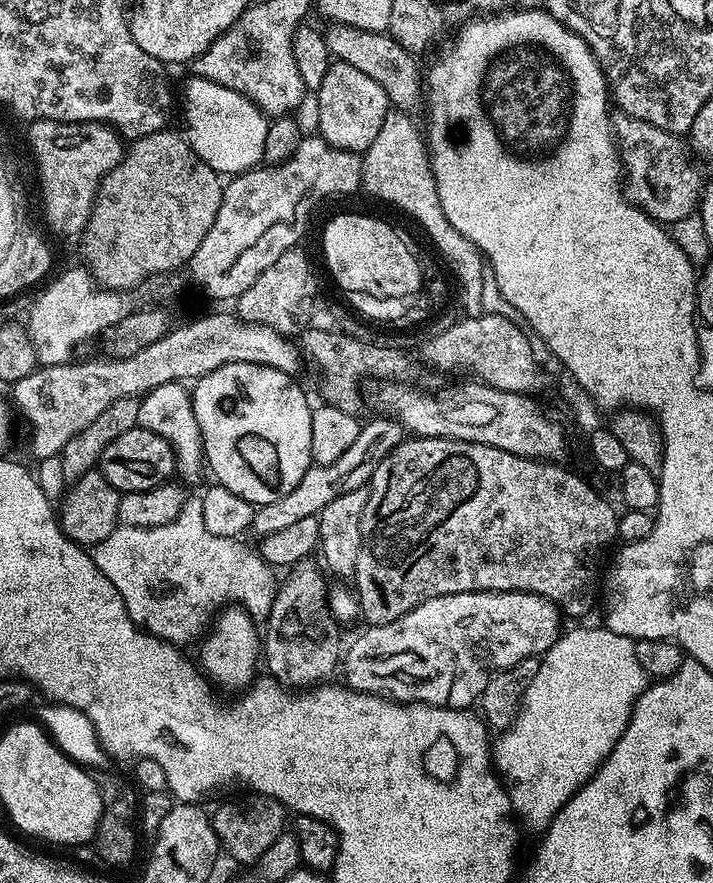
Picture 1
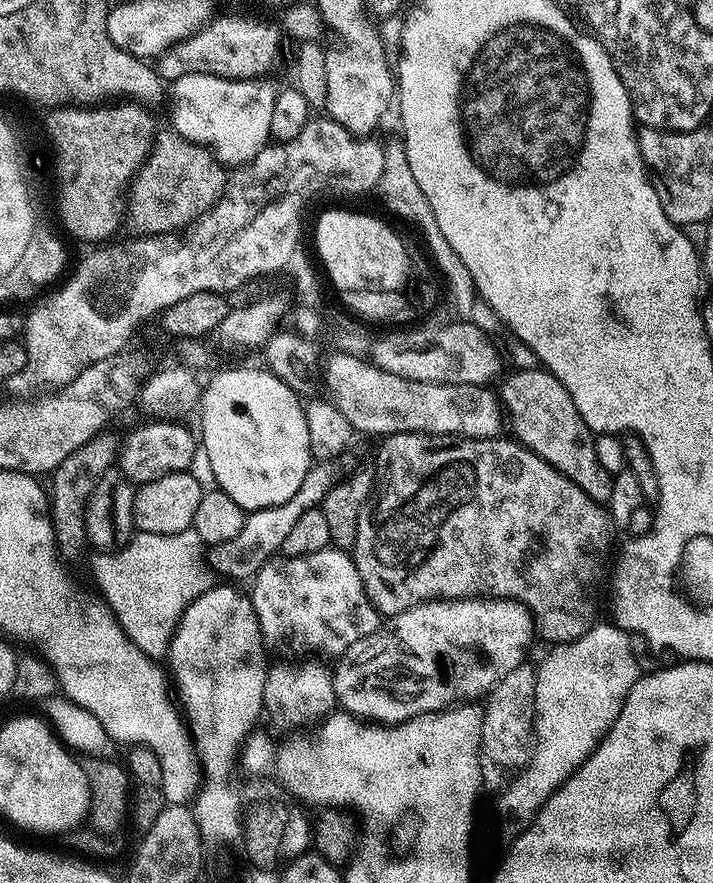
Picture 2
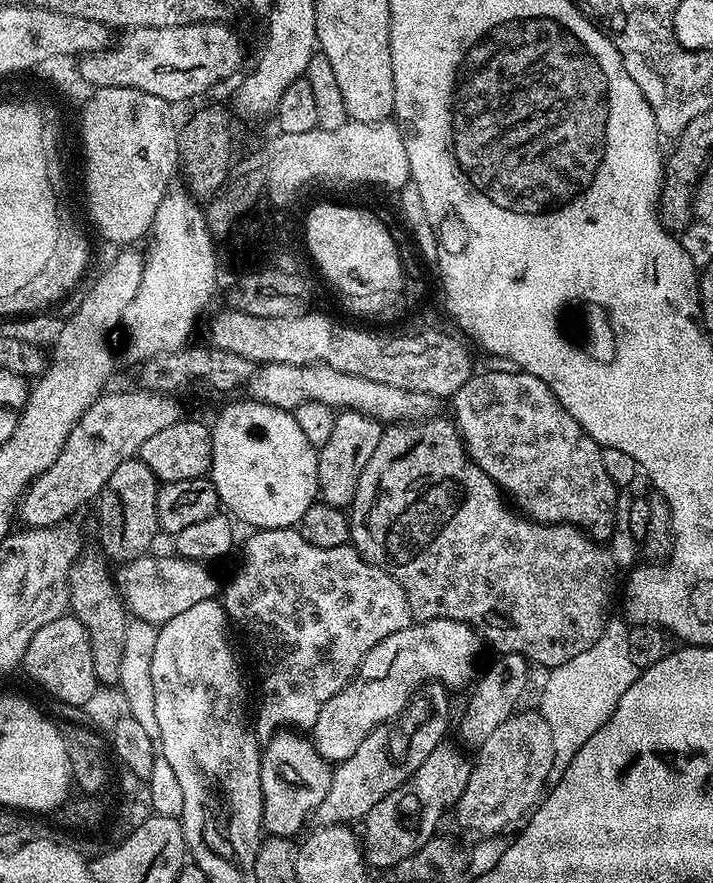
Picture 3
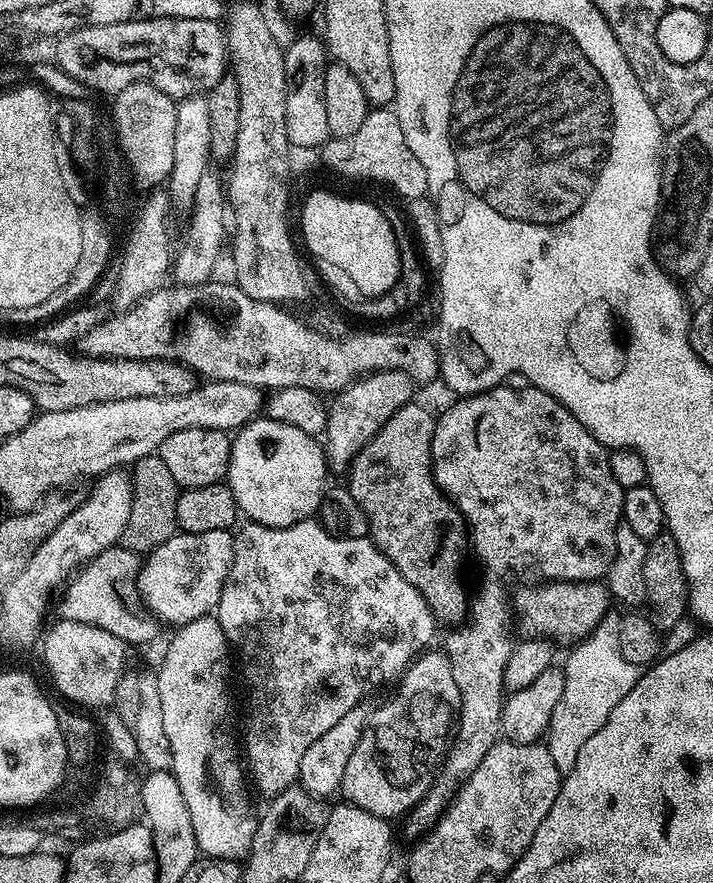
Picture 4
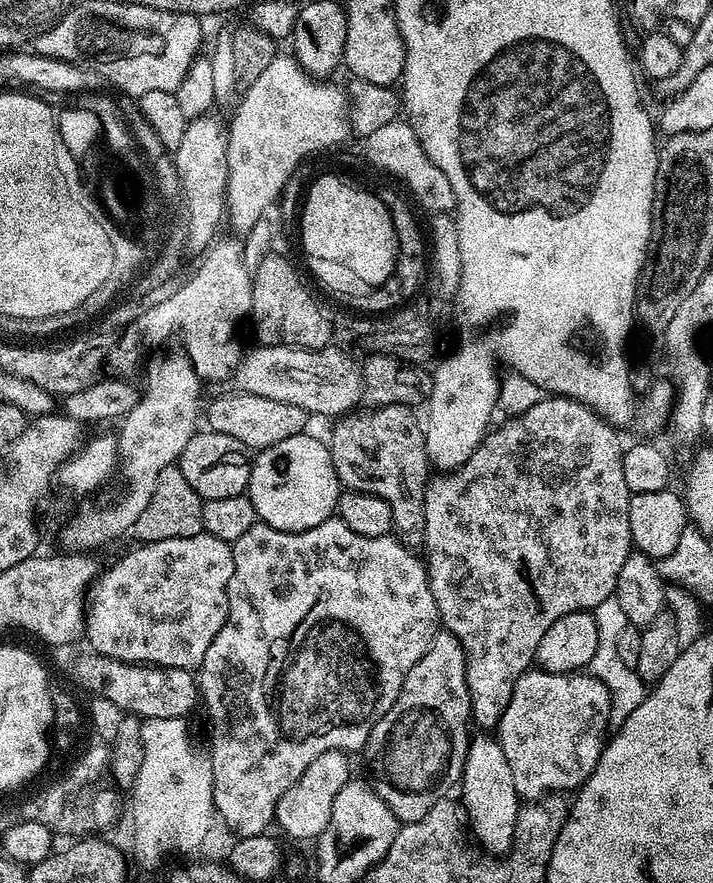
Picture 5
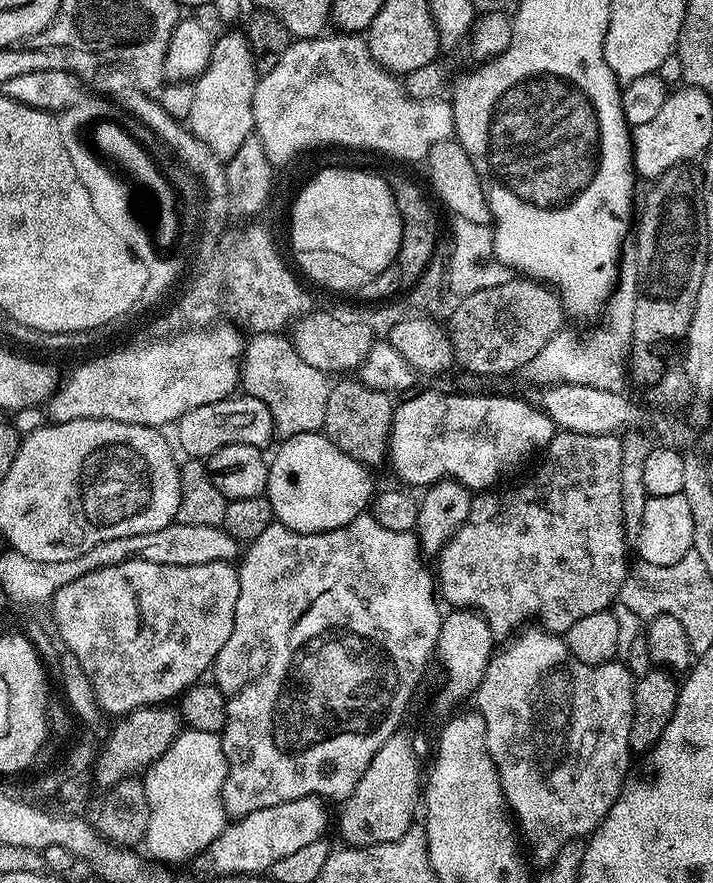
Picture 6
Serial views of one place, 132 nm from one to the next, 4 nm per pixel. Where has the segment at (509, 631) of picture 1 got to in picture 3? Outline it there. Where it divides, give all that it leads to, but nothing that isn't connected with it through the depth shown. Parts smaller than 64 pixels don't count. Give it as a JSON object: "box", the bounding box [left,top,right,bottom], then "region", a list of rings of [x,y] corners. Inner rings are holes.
{"box":[310,620,481,762],"region":[[[425,620],[398,630],[380,642],[364,655],[360,671],[353,680],[334,698],[330,698],[322,706],[316,724],[310,730],[310,739],[318,755],[326,762],[339,762],[350,758],[354,750],[358,750],[360,741],[368,737],[368,733],[376,729],[377,724],[386,724],[400,715],[417,691],[416,676],[420,682],[443,684],[449,690],[460,688],[468,679],[473,679],[472,671],[476,668],[476,655],[480,652],[481,637],[470,624],[457,620]]]}

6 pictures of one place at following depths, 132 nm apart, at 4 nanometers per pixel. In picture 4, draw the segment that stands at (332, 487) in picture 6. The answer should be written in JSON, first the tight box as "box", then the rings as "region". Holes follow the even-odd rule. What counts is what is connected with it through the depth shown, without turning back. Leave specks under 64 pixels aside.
{"box":[226,418,330,528],"region":[[[253,418],[231,437],[231,441],[226,483],[234,494],[237,509],[243,515],[245,512],[249,521],[271,528],[285,528],[299,520],[309,519],[319,509],[320,500],[326,491],[324,479],[330,476],[330,469],[317,437],[298,430],[298,426],[267,418]]]}

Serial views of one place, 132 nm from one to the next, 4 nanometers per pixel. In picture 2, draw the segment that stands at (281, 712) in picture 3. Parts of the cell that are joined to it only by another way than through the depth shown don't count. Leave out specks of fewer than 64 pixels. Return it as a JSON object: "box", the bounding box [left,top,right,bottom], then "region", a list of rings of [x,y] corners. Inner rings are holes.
{"box":[250,546,382,654],"region":[[[335,546],[309,556],[289,556],[267,560],[251,581],[250,599],[260,630],[269,641],[297,640],[316,652],[343,654],[358,641],[372,636],[382,626],[382,613],[364,587],[364,578],[355,559]]]}

